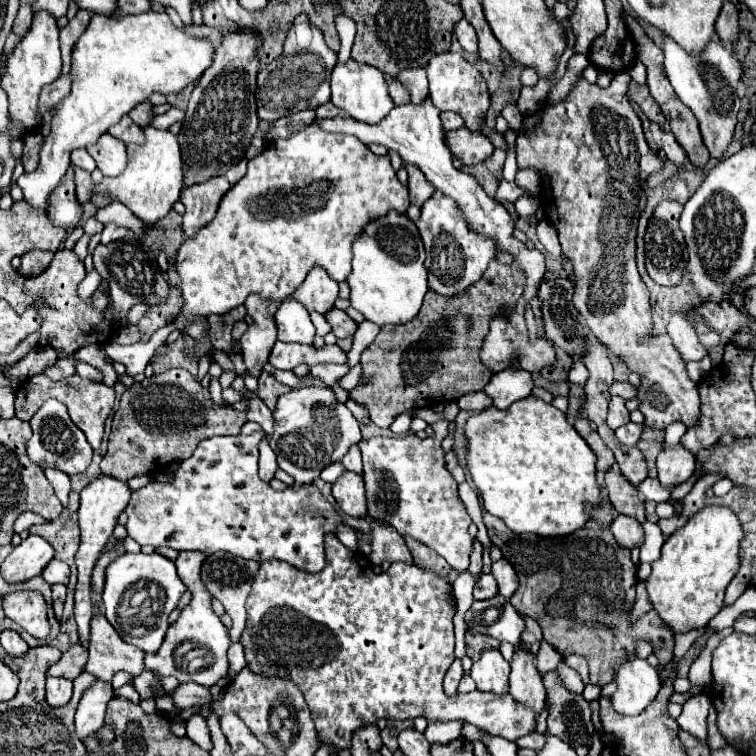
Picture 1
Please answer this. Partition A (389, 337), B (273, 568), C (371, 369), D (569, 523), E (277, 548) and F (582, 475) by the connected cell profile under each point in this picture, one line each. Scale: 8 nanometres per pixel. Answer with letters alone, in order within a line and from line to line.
A C
B
D F
E

